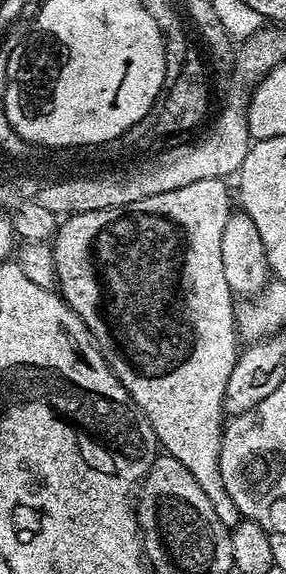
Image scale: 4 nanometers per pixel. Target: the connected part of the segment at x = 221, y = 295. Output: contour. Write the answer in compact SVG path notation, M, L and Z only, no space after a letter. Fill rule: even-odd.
M205 178L205 182L193 182L189 186L181 186L181 190L168 190L166 194L153 194L153 198L141 198L141 202L132 202L129 206L121 206L113 210L93 210L89 214L77 214L68 216L58 225L53 237L51 249L53 250L53 262L59 275L57 291L64 302L71 307L85 322L85 326L93 334L93 338L99 343L99 349L103 351L103 357L113 374L125 386L125 390L137 402L139 409L145 414L149 426L153 426L155 436L159 439L160 449L166 455L177 458L197 478L197 486L205 490L209 502L213 502L213 511L217 518L221 518L221 526L233 529L239 525L241 519L233 498L225 490L225 482L221 478L221 448L223 442L223 430L225 427L225 413L223 399L226 387L229 386L229 374L233 374L235 360L241 351L241 340L237 335L235 323L236 301L229 290L229 282L225 282L225 269L221 262L221 238L225 234L225 222L229 222L233 211L233 192L227 189L227 180L214 180Z

